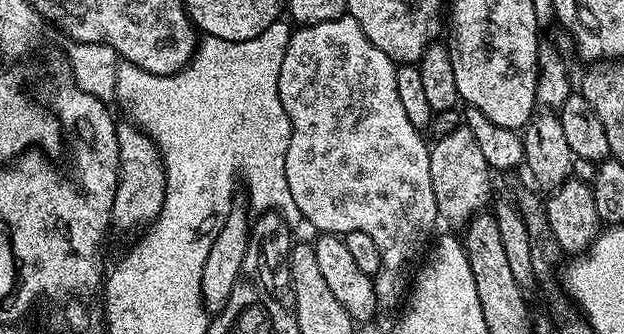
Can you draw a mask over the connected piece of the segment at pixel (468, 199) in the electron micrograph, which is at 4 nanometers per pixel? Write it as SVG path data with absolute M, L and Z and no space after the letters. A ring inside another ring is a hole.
M464 126L453 130L453 134L438 137L434 142L436 144L432 143L429 148L429 178L433 178L433 198L437 198L437 210L444 221L447 219L451 224L466 225L484 211L492 199L493 171L486 164L473 134Z

